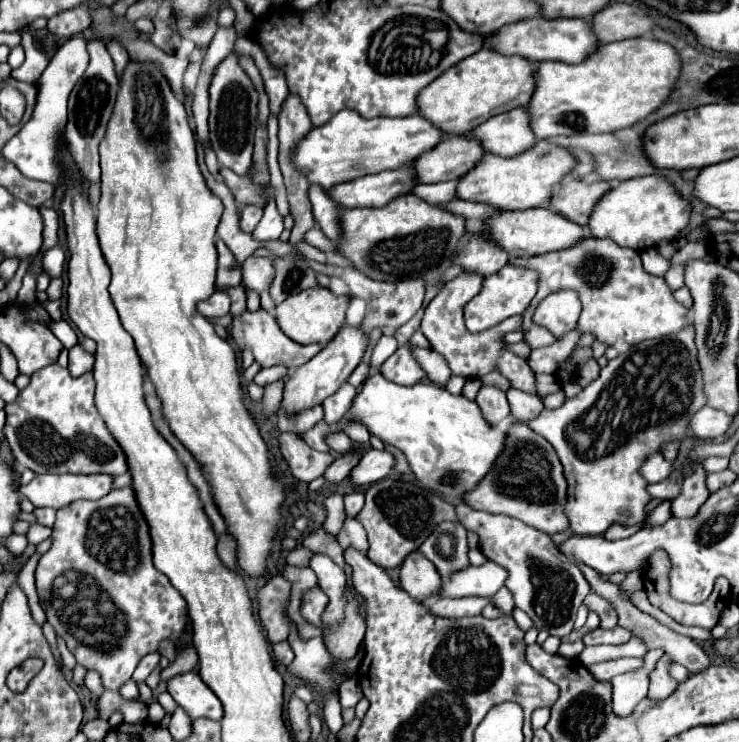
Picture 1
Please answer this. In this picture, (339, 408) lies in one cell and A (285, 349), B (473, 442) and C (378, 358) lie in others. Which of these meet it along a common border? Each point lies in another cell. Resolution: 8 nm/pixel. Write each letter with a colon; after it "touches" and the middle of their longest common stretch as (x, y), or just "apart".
A: apart
B: touches (350, 406)
C: apart

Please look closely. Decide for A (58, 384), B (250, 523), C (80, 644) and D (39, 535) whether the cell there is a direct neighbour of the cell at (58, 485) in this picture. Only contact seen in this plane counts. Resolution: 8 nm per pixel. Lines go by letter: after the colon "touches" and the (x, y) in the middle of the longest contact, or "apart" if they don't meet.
A: touches (58, 472)
B: apart
C: touches (85, 499)
D: apart

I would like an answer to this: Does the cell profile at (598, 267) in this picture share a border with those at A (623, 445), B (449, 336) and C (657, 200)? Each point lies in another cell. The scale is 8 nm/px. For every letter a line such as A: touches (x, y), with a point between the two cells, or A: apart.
A: touches (660, 337)
B: touches (520, 322)
C: touches (615, 242)

